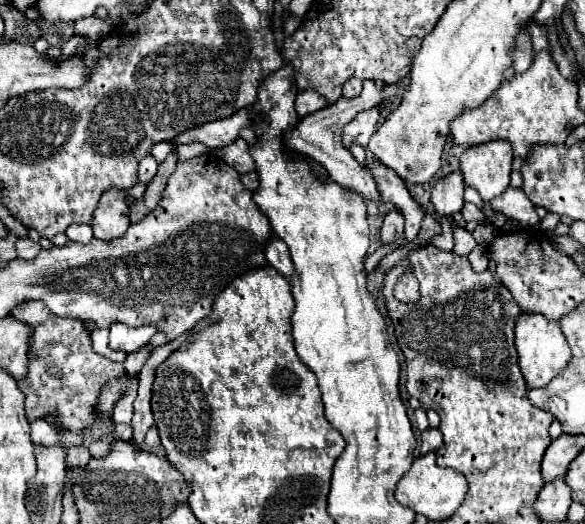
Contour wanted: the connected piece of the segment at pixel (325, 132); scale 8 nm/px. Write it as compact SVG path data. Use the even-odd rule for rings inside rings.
M366 80L364 88L362 88L362 94L358 98L344 98L342 96L332 106L326 106L326 108L322 108L318 112L312 112L312 114L300 118L300 122L292 130L288 130L284 134L284 146L290 148L290 150L296 150L300 154L306 154L312 160L316 160L318 164L322 164L328 170L330 180L338 182L340 186L344 186L344 188L348 188L348 190L352 190L356 194L362 194L366 200L372 200L372 202L380 204L382 194L380 194L380 190L376 186L376 180L374 180L372 172L356 162L356 158L350 154L350 150L346 150L342 146L340 136L342 136L342 126L346 122L350 122L352 118L356 118L358 112L382 106L386 100L396 96L398 90L400 90L400 82L398 84L376 84L376 82Z

